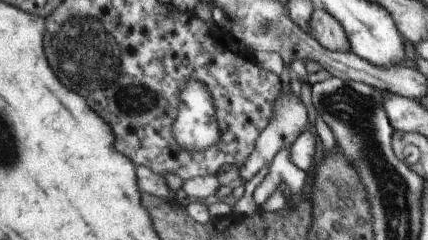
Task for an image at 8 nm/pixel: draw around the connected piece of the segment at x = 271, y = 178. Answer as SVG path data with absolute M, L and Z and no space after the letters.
M288 148L280 149L268 165L267 174L263 180L253 189L252 199L257 209L281 184L285 184L289 206L299 201L299 193L307 175L298 167L295 167L288 158Z

